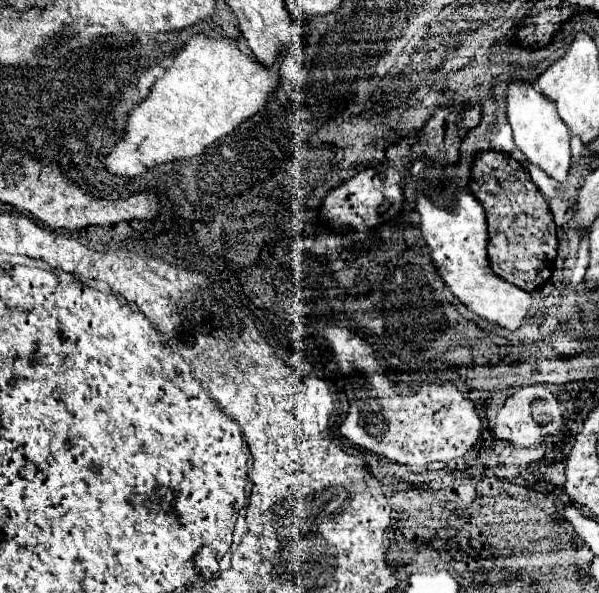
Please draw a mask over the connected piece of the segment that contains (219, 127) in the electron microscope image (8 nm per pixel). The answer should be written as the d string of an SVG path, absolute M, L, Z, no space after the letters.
M193 35L149 95L131 111L123 137L101 161L103 167L115 177L133 179L149 171L149 167L201 155L207 145L265 109L279 85L279 65L281 61L273 67L251 61L237 49L235 41Z

